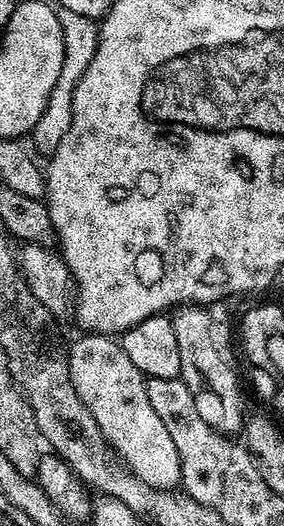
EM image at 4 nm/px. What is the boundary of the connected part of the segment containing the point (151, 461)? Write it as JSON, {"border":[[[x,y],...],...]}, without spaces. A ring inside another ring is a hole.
{"border":[[[83,334],[80,337],[75,345],[70,345],[66,375],[77,390],[81,402],[85,402],[101,434],[107,439],[107,443],[127,471],[151,488],[174,489],[181,481],[181,462],[177,458],[177,446],[173,446],[173,438],[169,438],[169,430],[165,430],[165,422],[161,422],[157,410],[153,410],[153,405],[149,402],[147,380],[143,373],[137,370],[137,366],[133,366],[133,362],[129,362],[129,354],[125,354],[122,343],[115,341],[114,344],[111,341],[114,339],[110,335]]]}

